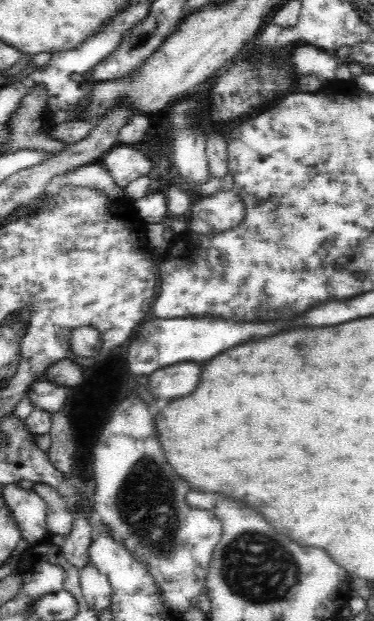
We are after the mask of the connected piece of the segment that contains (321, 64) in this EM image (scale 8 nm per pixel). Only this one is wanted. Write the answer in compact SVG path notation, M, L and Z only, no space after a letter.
M303 45L294 48L289 65L294 70L294 77L313 74L325 86L335 82L336 67L339 62L326 51L315 46Z

